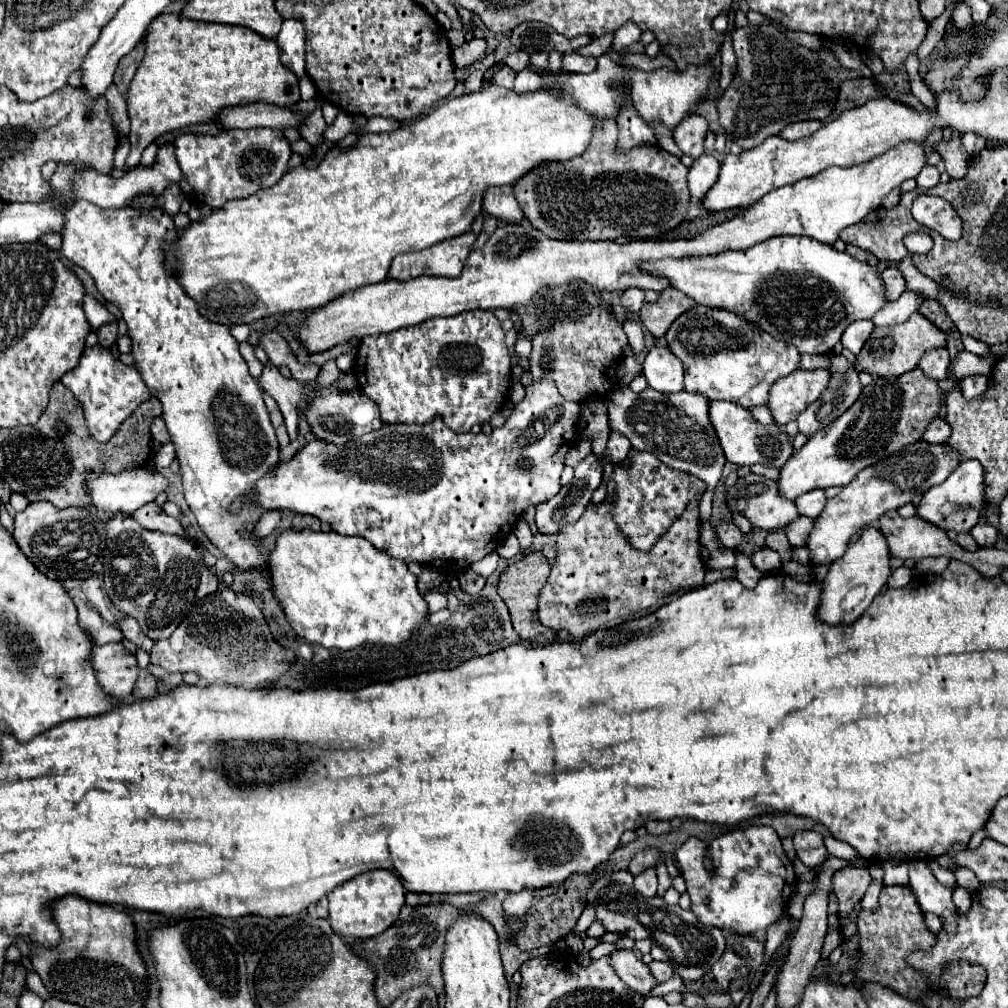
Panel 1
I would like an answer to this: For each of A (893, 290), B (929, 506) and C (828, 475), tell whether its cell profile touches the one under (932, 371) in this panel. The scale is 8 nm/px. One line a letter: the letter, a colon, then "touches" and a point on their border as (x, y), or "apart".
A: apart
B: apart
C: touches (925, 374)

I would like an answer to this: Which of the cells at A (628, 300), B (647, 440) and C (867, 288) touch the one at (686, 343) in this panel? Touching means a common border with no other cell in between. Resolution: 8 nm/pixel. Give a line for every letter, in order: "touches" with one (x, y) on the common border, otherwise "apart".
A: apart
B: touches (699, 392)
C: touches (753, 324)

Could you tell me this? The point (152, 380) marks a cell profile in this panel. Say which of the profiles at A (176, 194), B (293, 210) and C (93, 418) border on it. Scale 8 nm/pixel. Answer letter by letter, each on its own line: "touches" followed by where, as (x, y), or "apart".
A: touches (166, 212)
B: touches (183, 288)
C: touches (143, 380)

